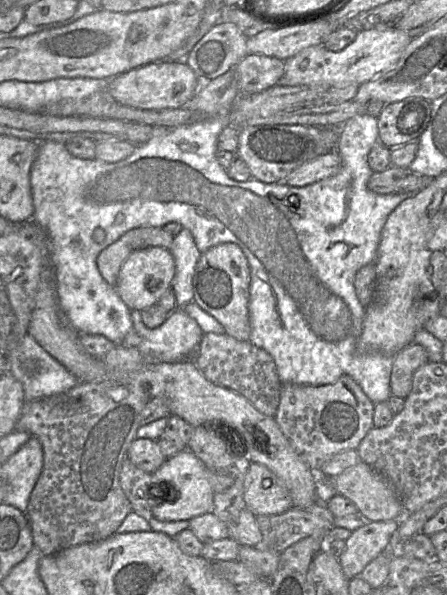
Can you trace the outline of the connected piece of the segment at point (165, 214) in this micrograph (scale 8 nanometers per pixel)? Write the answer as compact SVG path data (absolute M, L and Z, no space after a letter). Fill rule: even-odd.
M235 67L213 80L200 81L199 89L182 108L203 115L203 120L194 124L180 125L168 129L157 129L157 134L149 141L137 146L135 151L127 158L114 163L108 163L96 158L77 158L69 153L65 143L51 140L40 143L39 152L31 167L30 173L30 184L34 204L32 219L46 230L51 242L51 263L57 275L57 295L59 304L68 316L71 324L79 333L102 335L116 345L122 345L123 339L127 333L134 331L131 317L132 310L120 298L116 291L116 287L109 285L102 277L97 266L97 257L103 249L117 241L123 234L131 229L139 227L163 227L170 222L176 222L184 229L191 232L196 247L201 254L211 247L223 243L235 243L244 252L251 273L249 297L251 334L249 341L257 347L267 351L274 358L282 384L292 383L297 385L319 386L333 384L341 376L349 375L356 381L366 396L374 404L387 402L391 396L390 379L394 357L384 354L362 354L358 352L356 343L362 331L366 307L360 303L357 297L354 281L356 273L362 267L374 263L381 239L381 233L390 213L402 201L412 197L417 192L377 194L368 189L367 183L374 174L368 165L368 154L374 145L378 143L378 121L376 117L366 113L350 118L340 127L337 151L342 159L342 167L335 176L302 187L293 187L284 183L264 183L257 179L250 179L244 182L231 179L227 174L227 170L216 160L215 154L218 151L218 137L222 130L229 126L229 109L238 98L239 92Z

